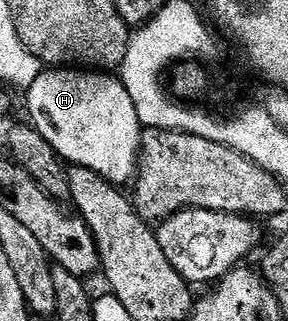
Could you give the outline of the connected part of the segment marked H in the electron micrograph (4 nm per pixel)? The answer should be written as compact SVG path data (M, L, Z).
M48 68L42 70L33 85L26 88L27 109L32 126L38 129L49 145L64 162L72 166L89 168L118 187L135 177L139 152L142 148L142 132L137 111L130 100L129 91L122 80L108 72L91 69Z

